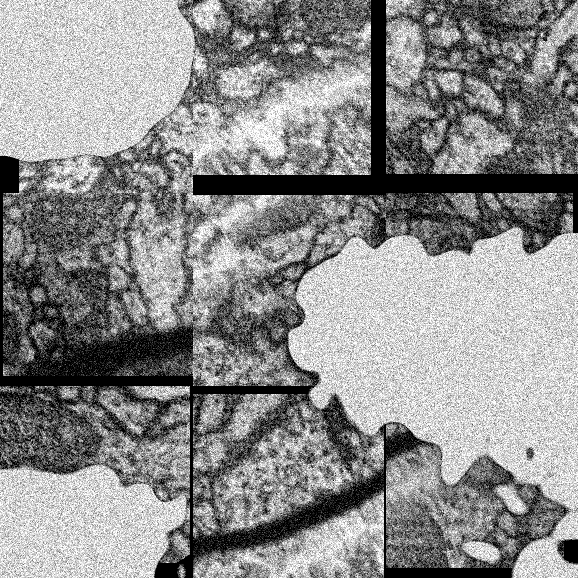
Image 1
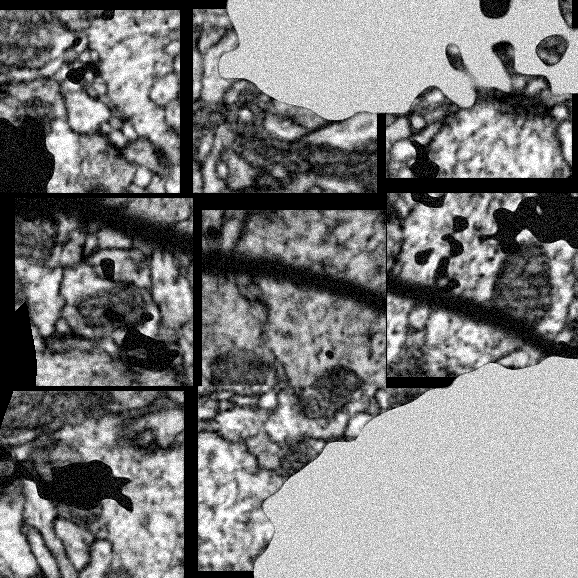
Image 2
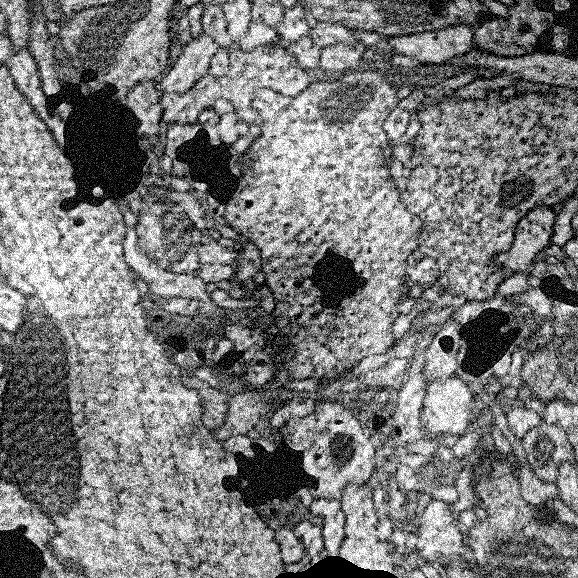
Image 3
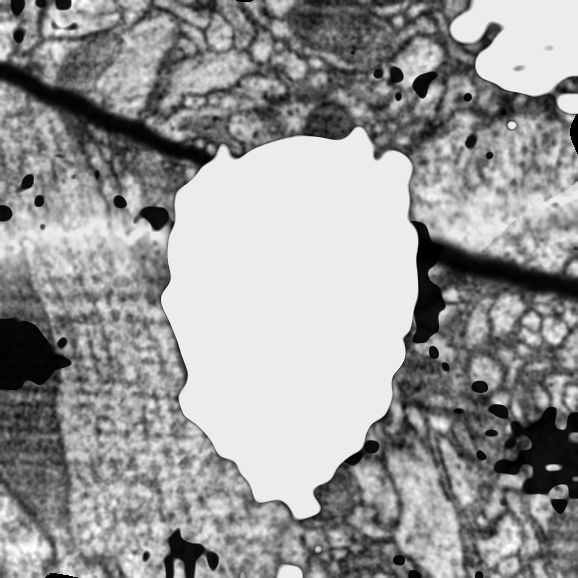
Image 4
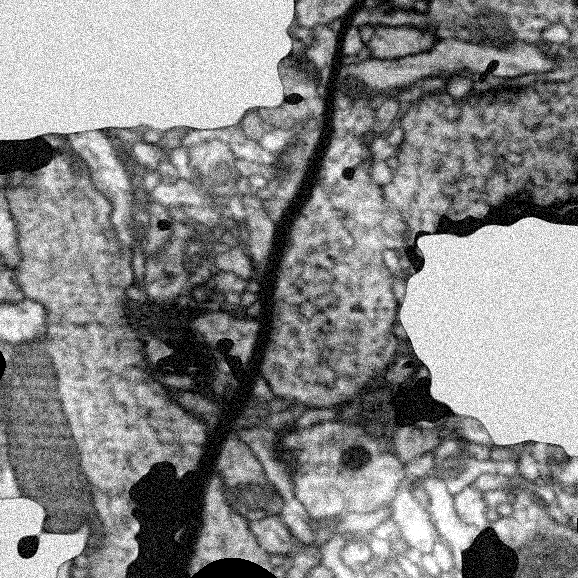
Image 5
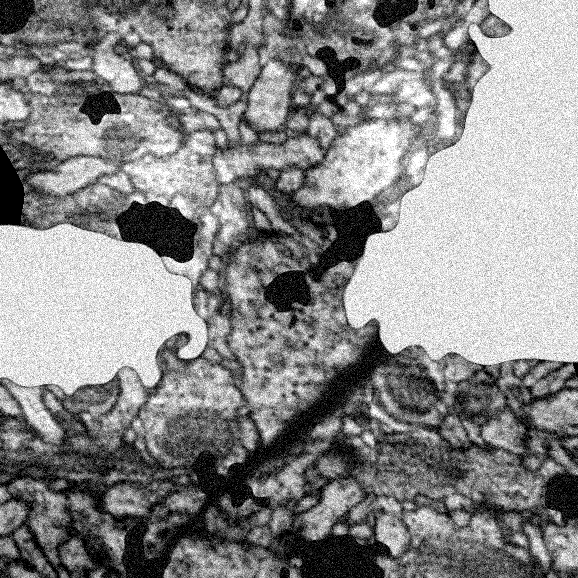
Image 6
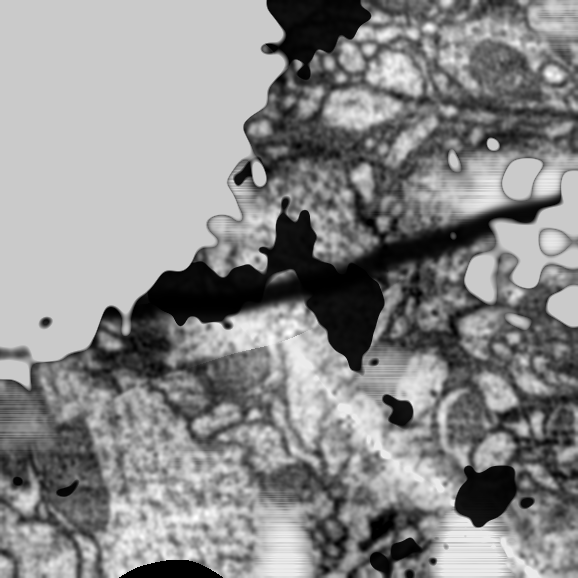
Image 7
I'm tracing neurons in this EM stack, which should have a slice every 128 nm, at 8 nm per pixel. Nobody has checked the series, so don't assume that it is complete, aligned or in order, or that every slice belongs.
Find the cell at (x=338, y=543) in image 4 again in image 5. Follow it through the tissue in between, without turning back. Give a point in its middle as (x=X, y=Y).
(x=274, y=537)

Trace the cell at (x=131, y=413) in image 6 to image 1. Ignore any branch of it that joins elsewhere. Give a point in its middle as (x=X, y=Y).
(x=251, y=2)

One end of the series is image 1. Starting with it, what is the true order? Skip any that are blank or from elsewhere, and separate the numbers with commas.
1, 6, 2, 7, 5, 3, 4

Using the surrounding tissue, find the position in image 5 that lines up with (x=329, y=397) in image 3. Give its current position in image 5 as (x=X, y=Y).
(x=327, y=406)

